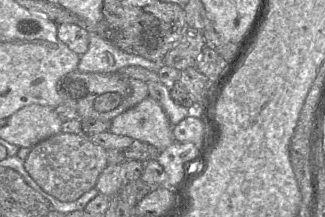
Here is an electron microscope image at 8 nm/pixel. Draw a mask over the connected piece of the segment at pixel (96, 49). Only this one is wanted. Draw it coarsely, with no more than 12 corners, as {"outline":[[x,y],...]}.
{"outline":[[97,33],[79,60],[82,73],[135,66],[157,72],[164,64],[127,53]]}

